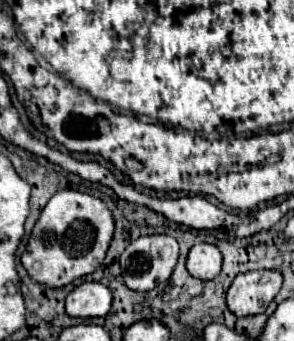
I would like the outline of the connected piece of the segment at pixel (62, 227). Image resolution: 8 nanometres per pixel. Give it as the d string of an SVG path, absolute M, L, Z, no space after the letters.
M64 189L58 191L42 209L42 215L28 239L28 247L22 253L22 265L36 283L62 287L74 279L94 273L102 265L112 243L112 235L114 217L102 199L74 189Z

